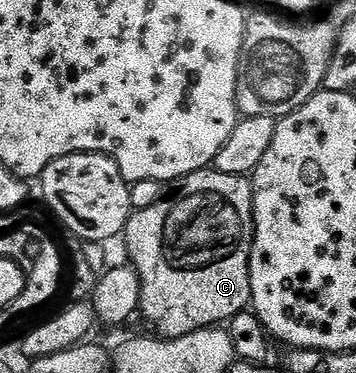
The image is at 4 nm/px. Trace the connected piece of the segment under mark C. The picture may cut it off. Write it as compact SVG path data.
M205 169L190 173L179 184L177 199L165 197L150 205L150 209L133 210L124 227L122 242L128 246L130 266L140 278L140 310L157 336L177 339L207 327L227 324L240 311L249 310L250 253L252 252L251 178Z

